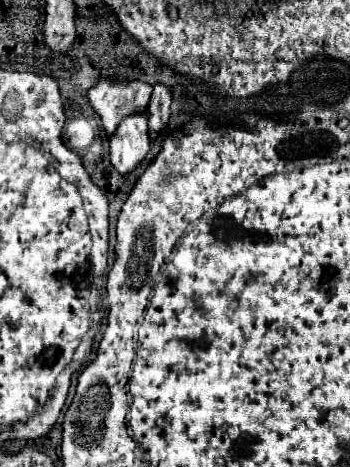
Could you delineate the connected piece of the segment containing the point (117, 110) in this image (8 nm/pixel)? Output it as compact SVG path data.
M101 77L87 97L93 109L99 113L107 133L111 135L119 121L131 113L143 111L151 97L151 85L145 81L119 81L113 77Z

